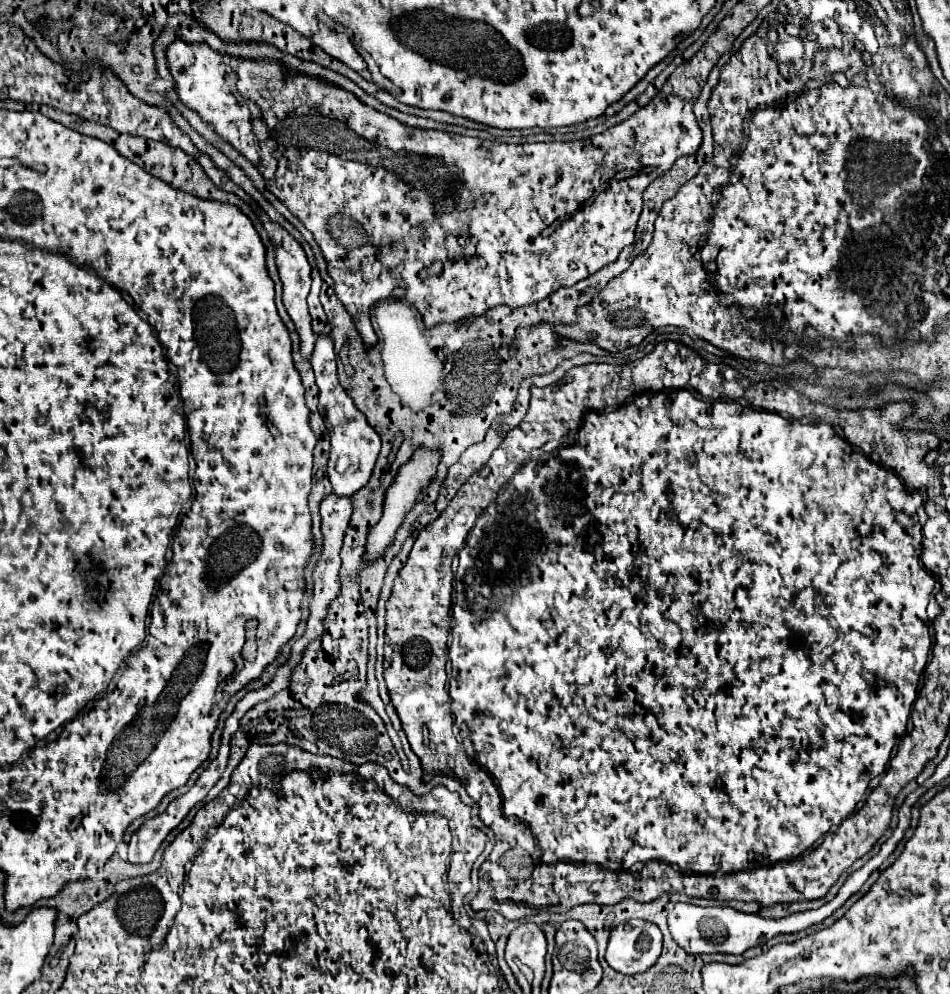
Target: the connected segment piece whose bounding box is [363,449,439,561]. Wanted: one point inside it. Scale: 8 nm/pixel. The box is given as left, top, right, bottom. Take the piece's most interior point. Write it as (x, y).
(413, 476)

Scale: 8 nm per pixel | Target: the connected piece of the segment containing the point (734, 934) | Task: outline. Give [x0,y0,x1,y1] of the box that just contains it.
[669,783,929,955]

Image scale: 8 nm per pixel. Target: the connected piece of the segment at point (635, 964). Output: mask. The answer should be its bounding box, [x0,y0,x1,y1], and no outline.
[605,919,661,973]

